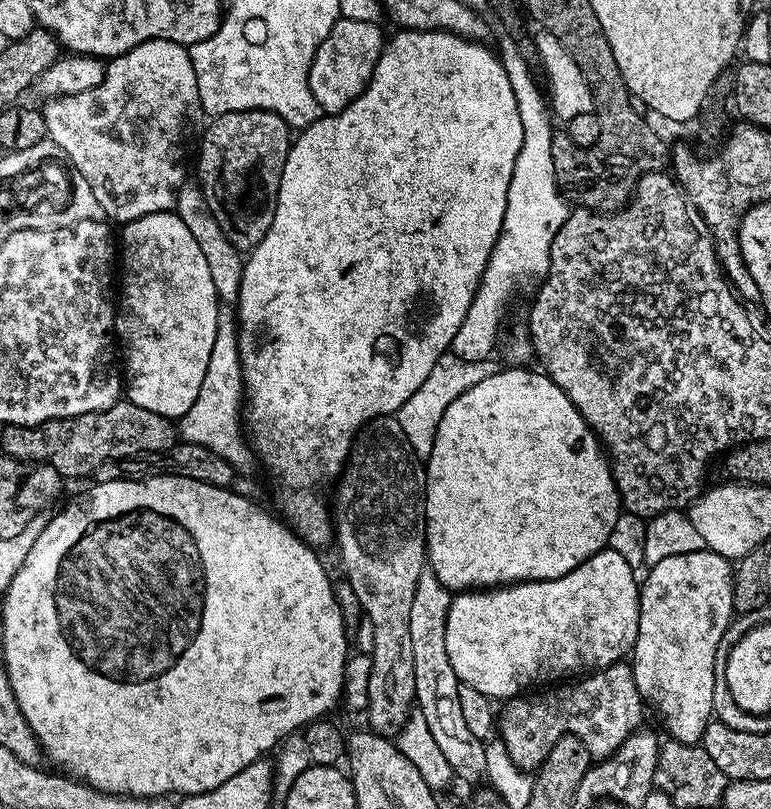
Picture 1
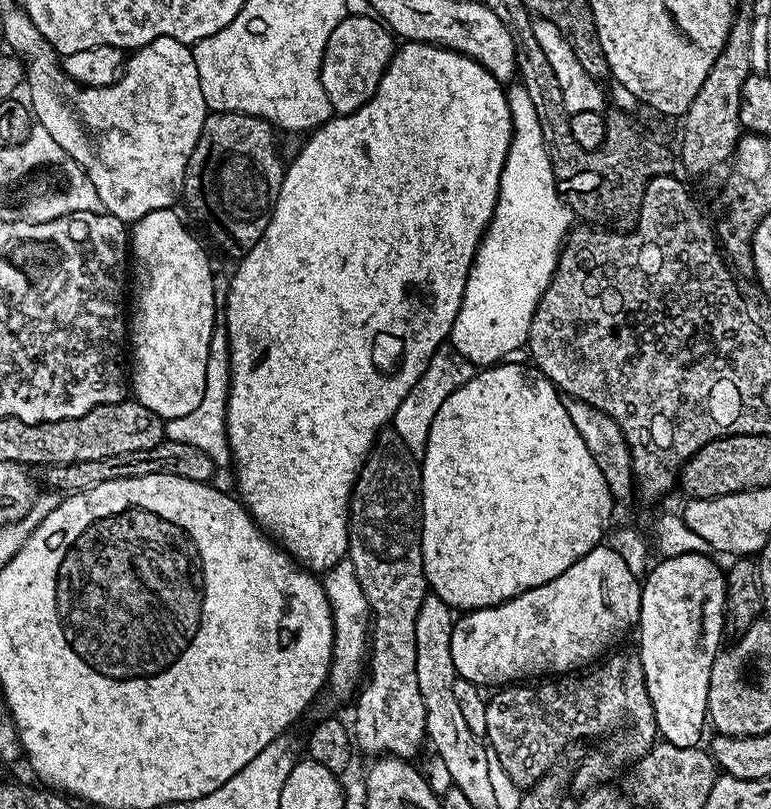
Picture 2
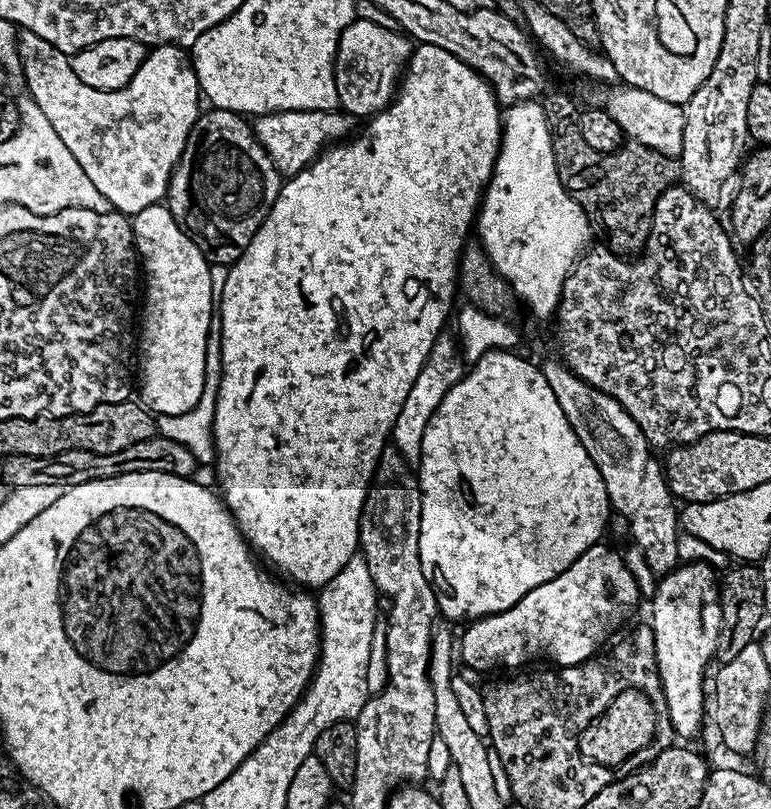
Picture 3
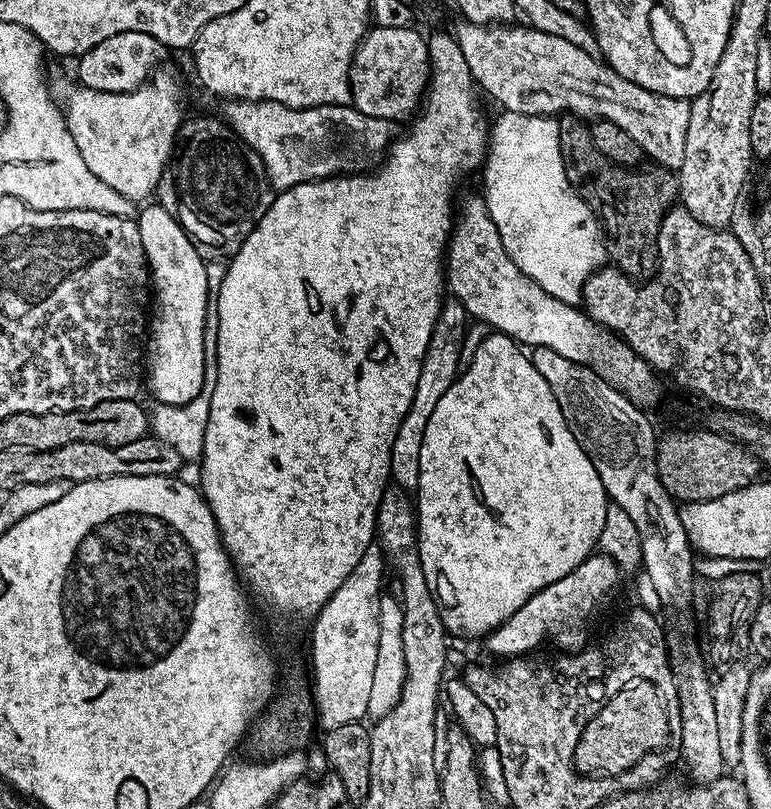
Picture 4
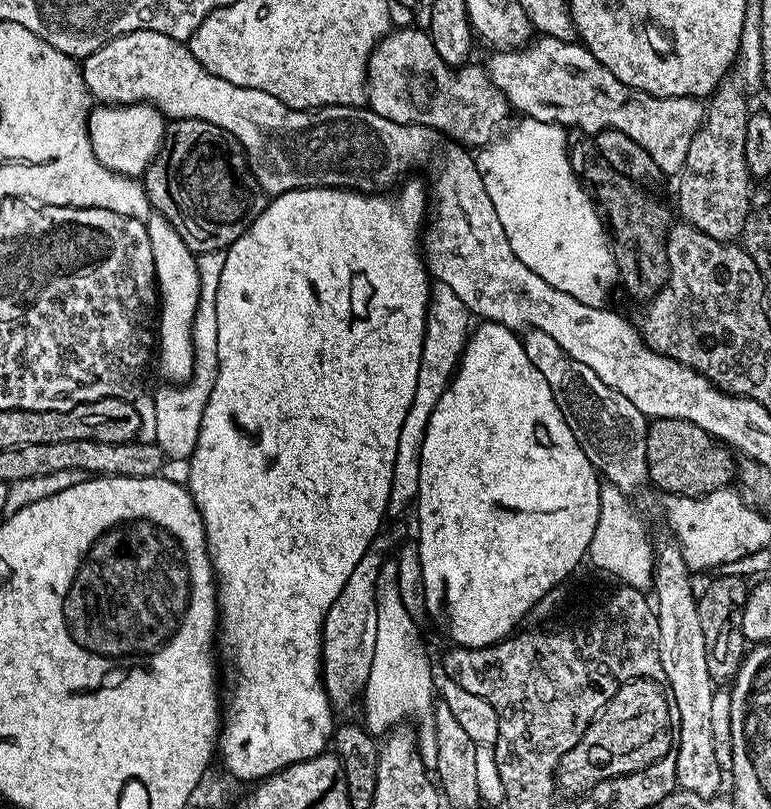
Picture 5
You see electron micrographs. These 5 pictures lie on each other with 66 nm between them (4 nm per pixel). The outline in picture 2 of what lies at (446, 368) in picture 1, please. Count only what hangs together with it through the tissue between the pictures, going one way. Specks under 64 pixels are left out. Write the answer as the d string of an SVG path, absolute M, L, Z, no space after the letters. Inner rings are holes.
M452 347L437 348L436 353L429 358L422 378L418 378L418 382L408 391L406 398L402 398L402 406L398 406L398 410L390 421L398 438L402 438L402 442L406 442L410 451L423 454L430 434L430 422L434 422L434 414L438 414L442 402L446 402L446 398L450 398L450 394L454 394L454 390L458 390L458 386L466 386L466 382L470 382L470 378L476 375L477 371L475 364L462 358Z

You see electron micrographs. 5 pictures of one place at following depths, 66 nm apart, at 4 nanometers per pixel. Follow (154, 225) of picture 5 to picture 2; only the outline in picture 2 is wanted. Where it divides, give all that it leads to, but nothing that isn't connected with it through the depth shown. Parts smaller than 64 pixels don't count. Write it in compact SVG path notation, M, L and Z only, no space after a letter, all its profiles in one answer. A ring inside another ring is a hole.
M163 208L160 211L152 211L144 215L133 223L130 230L130 270L132 273L132 283L136 286L136 293L130 296L130 315L128 318L128 342L130 350L134 352L134 364L136 372L134 374L134 398L140 404L146 406L148 410L153 410L164 420L173 420L185 414L190 414L202 402L202 395L206 386L206 360L209 358L210 334L213 333L213 326L218 322L216 316L216 304L218 298L213 290L214 269L210 266L210 260L197 238L184 226L175 209Z

